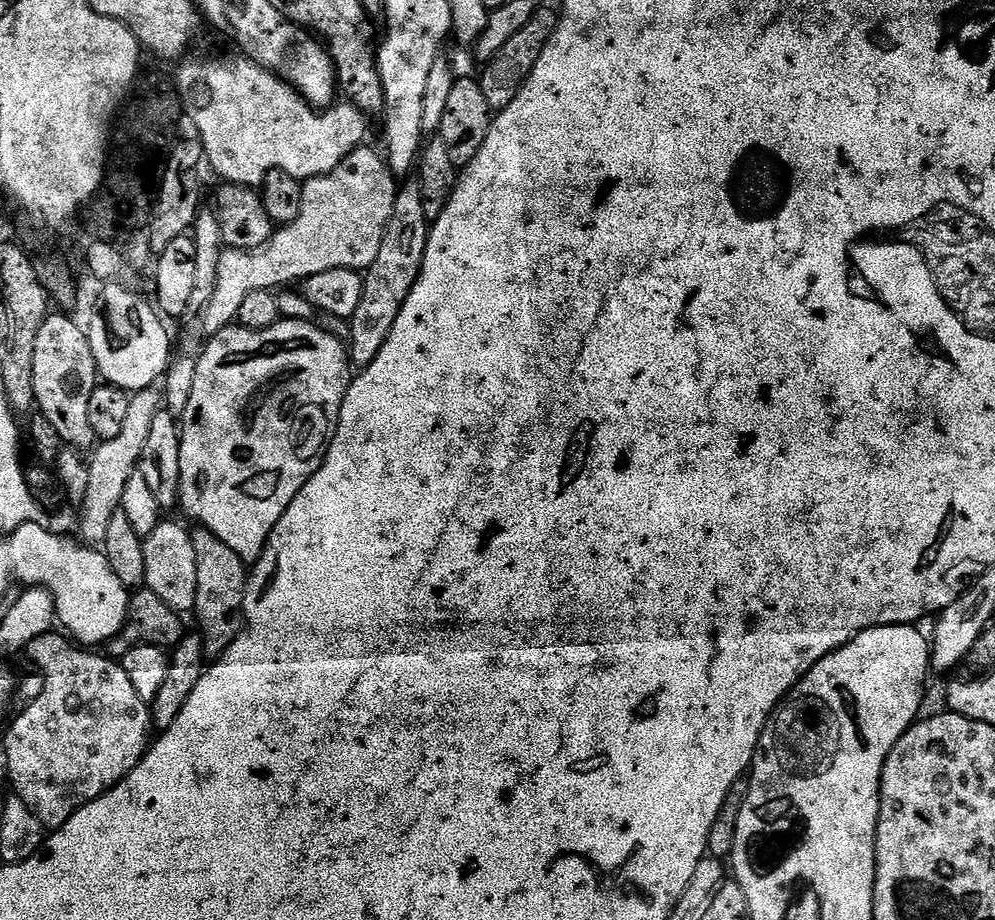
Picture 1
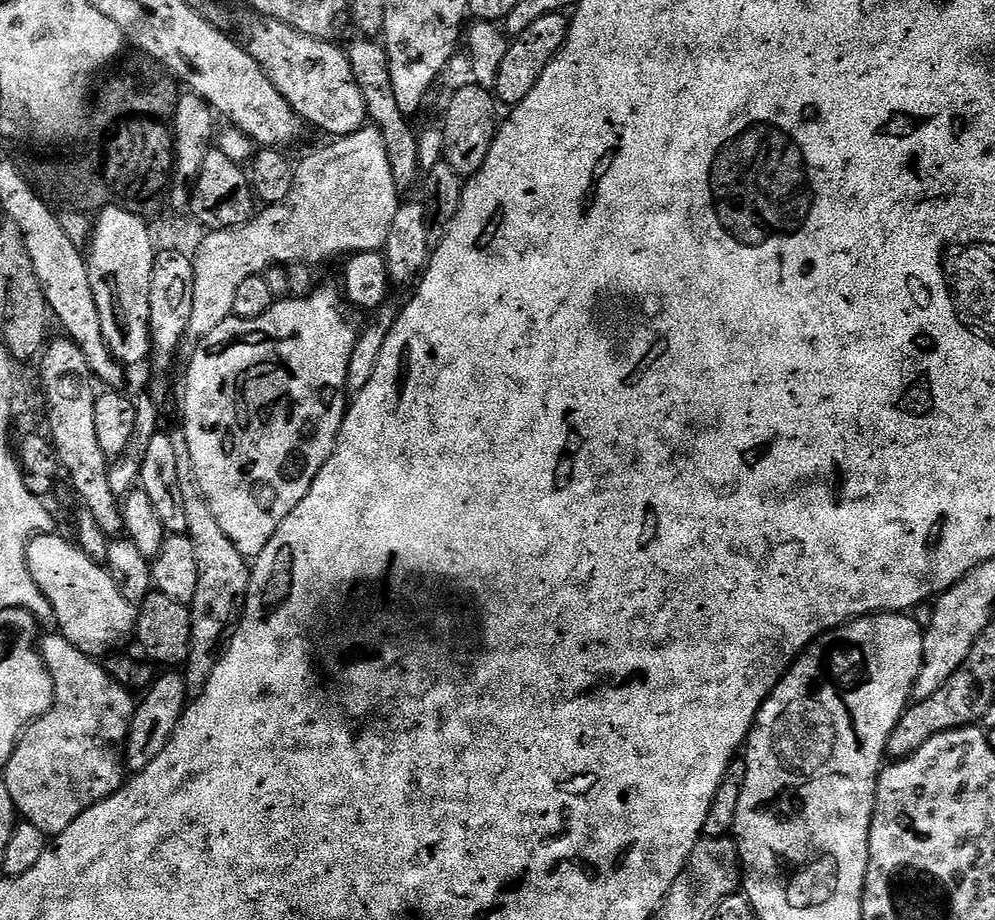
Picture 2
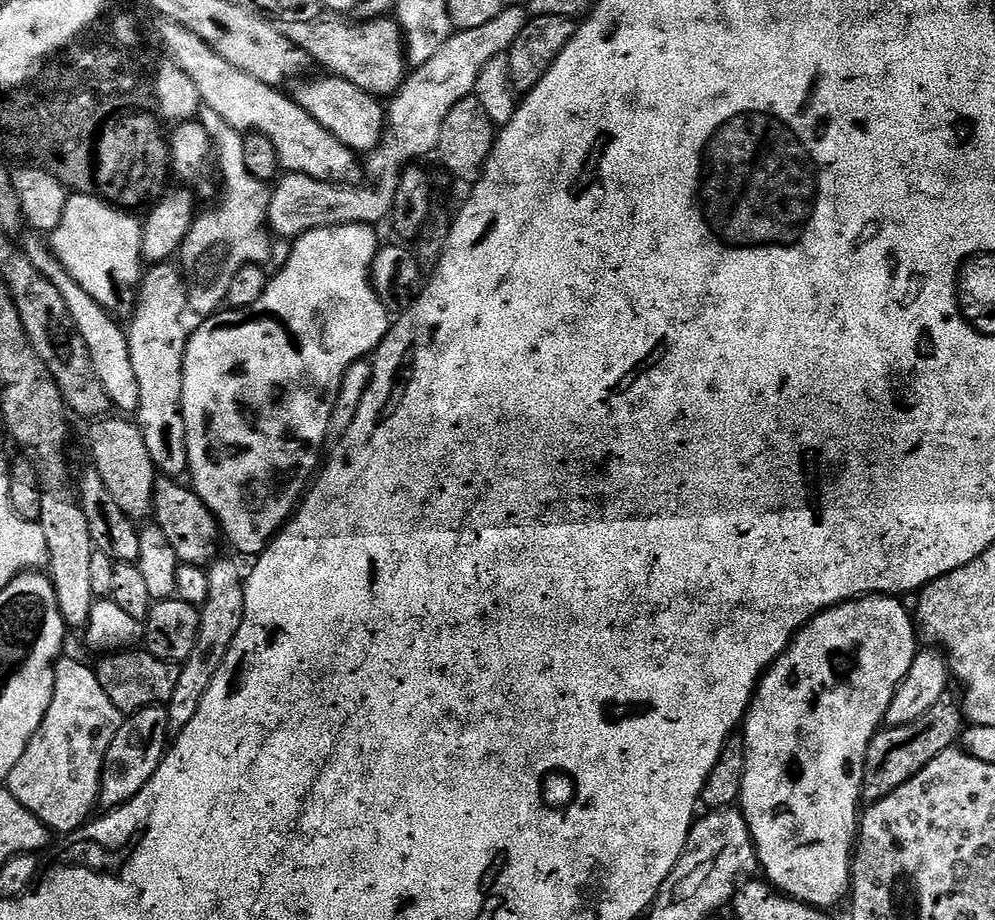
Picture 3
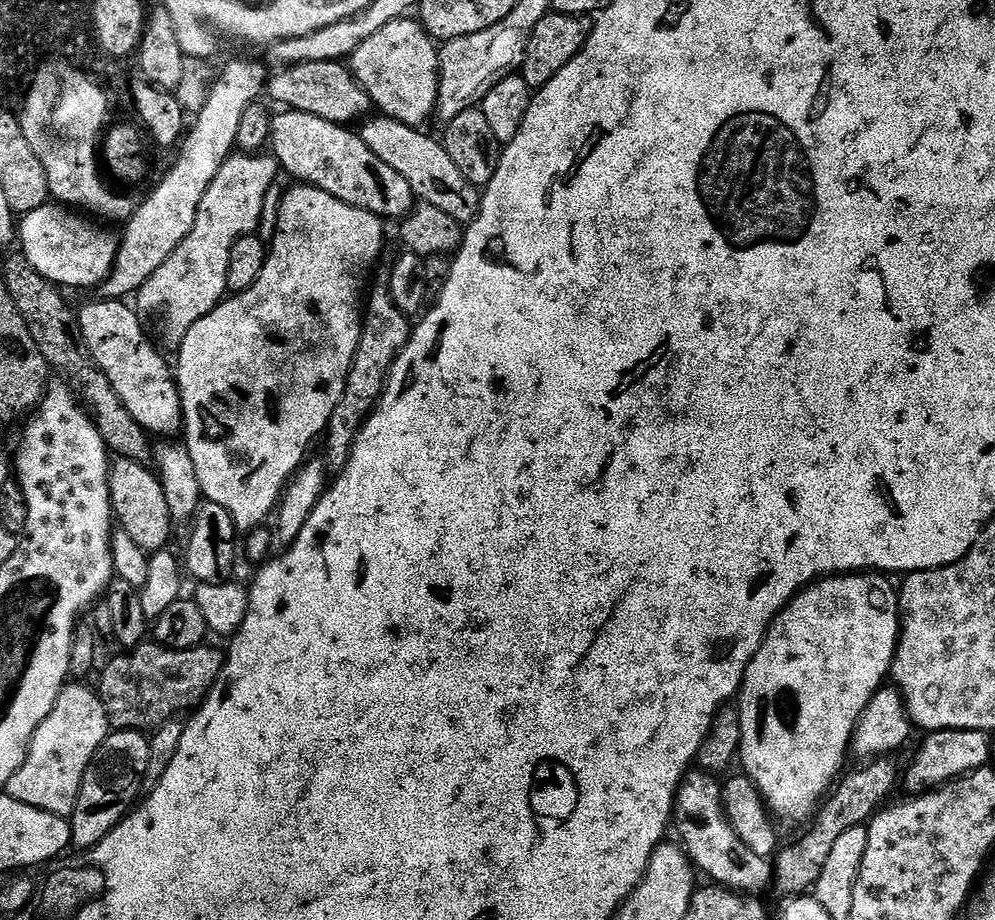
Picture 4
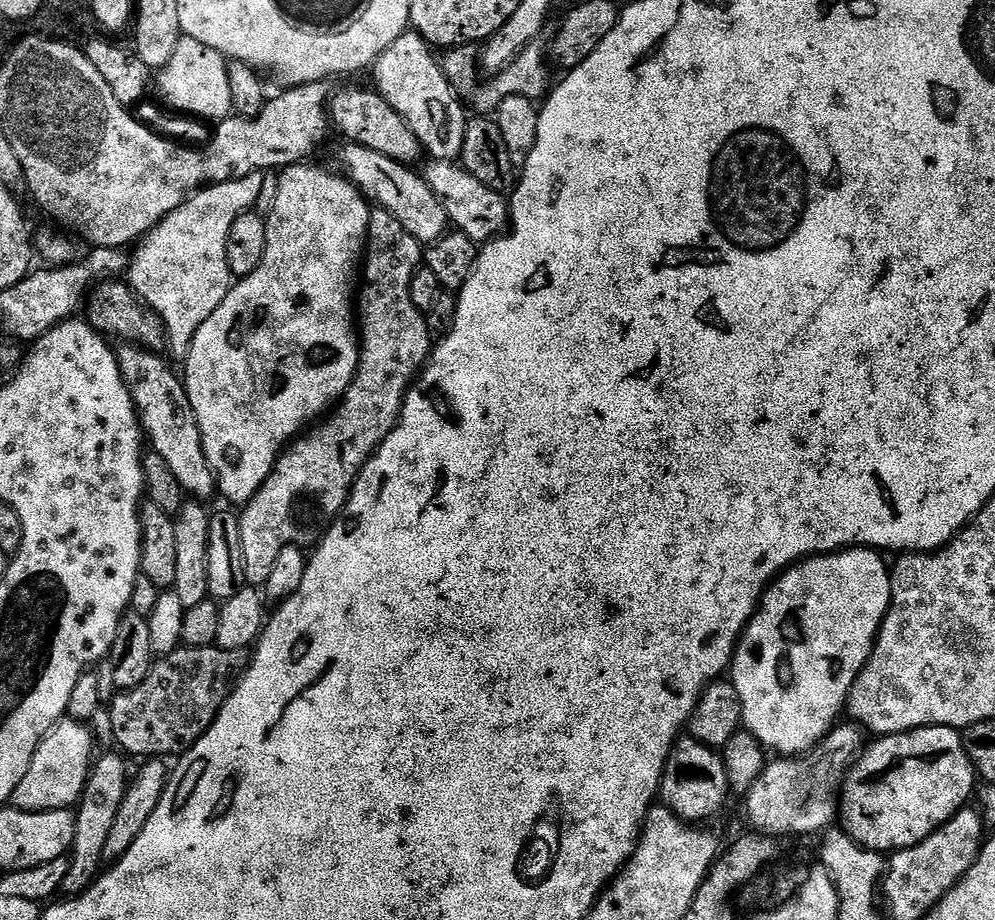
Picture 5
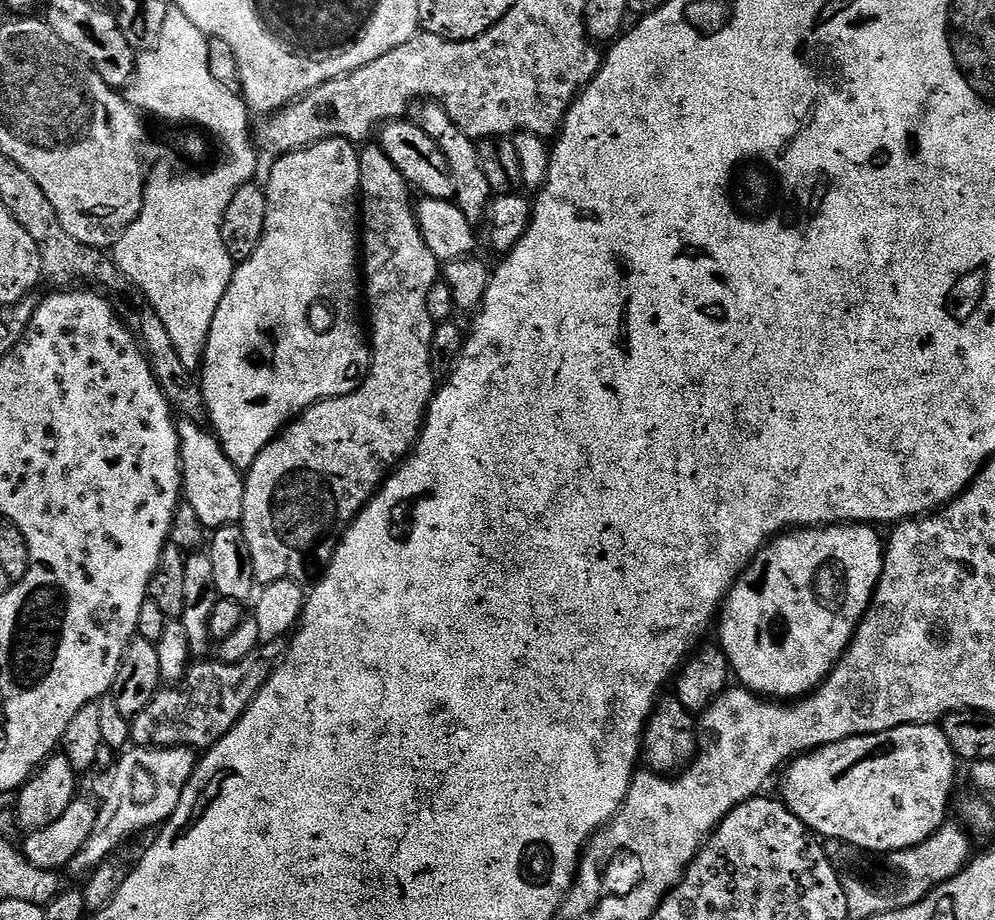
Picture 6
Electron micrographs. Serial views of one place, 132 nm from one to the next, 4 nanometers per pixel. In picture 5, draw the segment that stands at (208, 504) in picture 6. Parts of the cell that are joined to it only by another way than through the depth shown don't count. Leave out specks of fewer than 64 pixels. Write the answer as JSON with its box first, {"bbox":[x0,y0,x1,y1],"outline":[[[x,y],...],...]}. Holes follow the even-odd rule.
{"bbox":[115,343,218,502],"outline":[[[125,343],[115,349],[116,361],[122,378],[130,390],[130,398],[136,404],[136,412],[142,421],[142,431],[155,455],[164,459],[164,465],[178,478],[182,490],[193,501],[208,502],[218,492],[218,481],[213,474],[202,446],[202,434],[194,410],[188,401],[183,379],[168,369],[169,361],[161,355]]]}

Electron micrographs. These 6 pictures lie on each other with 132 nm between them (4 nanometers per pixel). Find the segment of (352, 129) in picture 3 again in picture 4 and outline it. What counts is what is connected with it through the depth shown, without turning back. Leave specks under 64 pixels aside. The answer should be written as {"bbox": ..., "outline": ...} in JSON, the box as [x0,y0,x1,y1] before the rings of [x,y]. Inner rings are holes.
{"bbox":[358,114,481,226],"outline":[[[383,114],[377,117],[377,120],[368,118],[363,121],[364,129],[359,129],[358,132],[362,142],[366,142],[366,146],[370,146],[370,150],[378,154],[386,166],[398,170],[398,174],[410,182],[413,193],[423,203],[438,206],[442,214],[448,214],[462,226],[471,224],[480,214],[481,189],[462,178],[462,170],[450,162],[450,154],[446,154],[443,143],[437,137],[435,140],[434,137],[427,136],[420,128],[411,128],[397,120],[390,120]]]}

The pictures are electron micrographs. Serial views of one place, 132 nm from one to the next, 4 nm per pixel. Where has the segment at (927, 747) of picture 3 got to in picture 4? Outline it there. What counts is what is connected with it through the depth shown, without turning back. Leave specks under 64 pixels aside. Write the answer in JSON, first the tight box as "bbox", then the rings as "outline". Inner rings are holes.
{"bbox":[774,758,898,898],"outline":[[[881,758],[865,763],[850,776],[845,775],[823,805],[822,811],[815,817],[811,825],[812,830],[797,844],[792,844],[789,848],[781,847],[775,853],[774,888],[777,888],[784,898],[811,893],[816,887],[818,878],[822,878],[822,866],[826,866],[826,861],[830,858],[830,850],[834,850],[838,837],[846,834],[846,830],[867,825],[872,817],[881,811],[885,803],[883,800],[896,788],[896,780],[898,784],[898,772],[896,776],[894,761],[895,759],[892,758]]]}

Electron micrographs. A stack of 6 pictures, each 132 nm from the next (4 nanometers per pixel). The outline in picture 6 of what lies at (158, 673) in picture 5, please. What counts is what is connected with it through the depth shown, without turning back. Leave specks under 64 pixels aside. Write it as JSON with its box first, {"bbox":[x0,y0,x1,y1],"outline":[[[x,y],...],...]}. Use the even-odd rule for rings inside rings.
{"bbox":[131,643,281,750],"outline":[[[261,643],[242,662],[227,664],[220,659],[200,658],[189,667],[187,674],[180,681],[171,686],[161,687],[156,697],[139,714],[131,717],[131,743],[137,748],[191,748],[193,750],[207,750],[213,748],[226,734],[230,734],[232,727],[239,722],[242,714],[254,702],[254,698],[266,686],[266,682],[274,674],[276,665],[281,659],[281,649],[275,643]]]}

